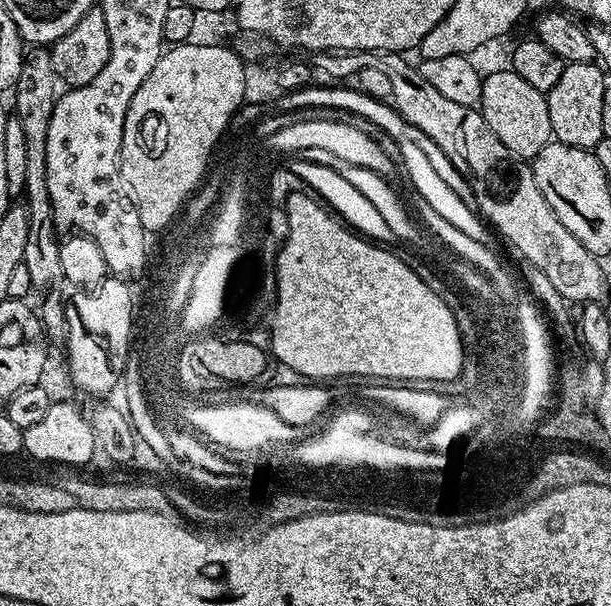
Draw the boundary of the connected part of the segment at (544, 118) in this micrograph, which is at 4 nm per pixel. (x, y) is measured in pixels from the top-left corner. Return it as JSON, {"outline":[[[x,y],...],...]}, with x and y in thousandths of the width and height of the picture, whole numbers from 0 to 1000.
{"outline":[[[827,111],[815,120],[792,122],[787,135],[787,163],[784,183],[791,196],[797,196],[797,210],[817,223],[817,236],[830,243],[846,259],[871,262],[889,249],[892,239],[900,238],[905,226],[902,190],[895,183],[894,155],[882,152],[863,130],[841,120],[838,112]]]}

